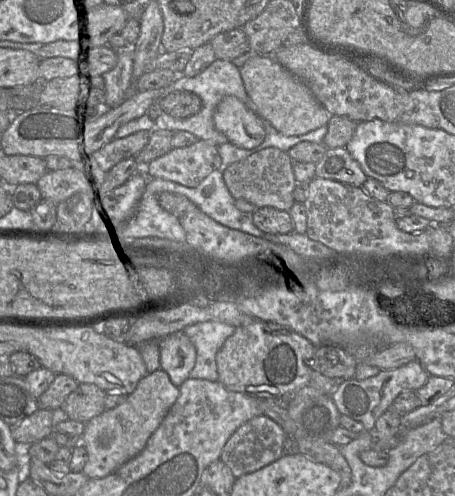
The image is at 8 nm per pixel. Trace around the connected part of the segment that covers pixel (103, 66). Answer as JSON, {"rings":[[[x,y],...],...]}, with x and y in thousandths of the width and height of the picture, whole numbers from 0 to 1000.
{"rings":[[[242,91],[218,93],[182,103],[160,119],[167,147],[200,155],[231,153],[259,127],[259,105]]]}

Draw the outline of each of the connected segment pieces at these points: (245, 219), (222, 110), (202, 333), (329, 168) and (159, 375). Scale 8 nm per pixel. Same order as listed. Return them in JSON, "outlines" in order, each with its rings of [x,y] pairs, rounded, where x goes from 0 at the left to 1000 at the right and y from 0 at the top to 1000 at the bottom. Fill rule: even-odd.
{"outlines":[[[[484,341],[462,349],[431,379],[332,357],[332,387],[347,397],[363,385],[411,397],[446,429],[490,456],[582,482],[582,470],[556,450],[556,429],[532,427],[519,417]]],[[[516,194],[492,196],[468,232],[473,258],[512,292],[556,300],[585,276],[578,240]]],[[[477,647],[440,649],[400,665],[431,702],[431,730],[415,762],[481,766],[475,714],[516,665],[514,657]]],[[[758,296],[721,300],[695,329],[692,355],[796,377],[809,355]]],[[[347,744],[316,758],[303,770],[297,786],[277,798],[259,819],[242,827],[231,827],[220,837],[189,851],[185,871],[178,879],[178,895],[191,911],[191,929],[180,954],[185,954],[193,966],[229,964],[308,913],[327,883],[354,855],[367,831],[391,804],[393,790],[393,782],[378,774],[369,754],[356,744]]]]}

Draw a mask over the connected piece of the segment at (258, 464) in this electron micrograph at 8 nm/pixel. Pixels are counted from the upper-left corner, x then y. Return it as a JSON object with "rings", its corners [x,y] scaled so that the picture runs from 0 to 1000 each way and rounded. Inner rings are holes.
{"rings":[[[571,837],[530,857],[501,885],[488,905],[484,927],[521,966],[560,952],[622,919],[620,899],[629,885],[624,867],[587,839]]]}

